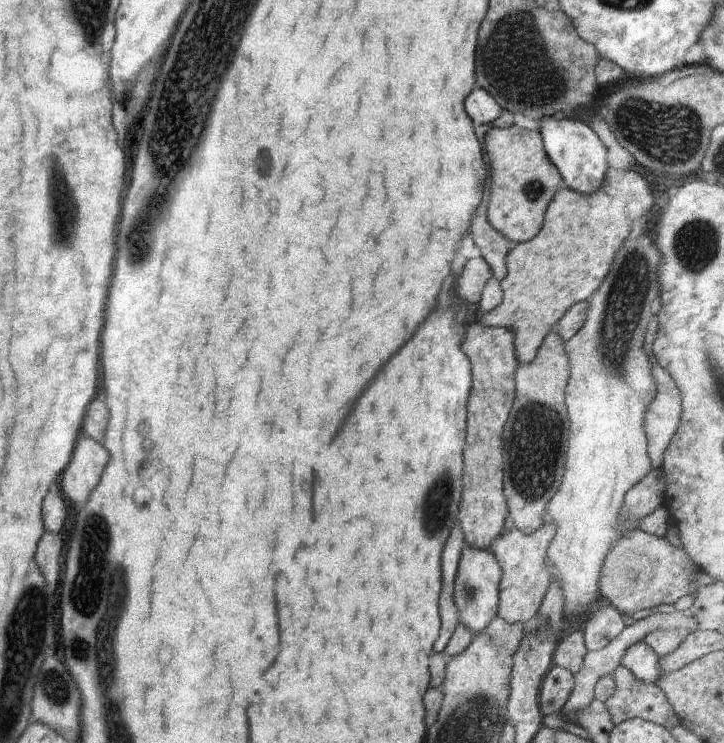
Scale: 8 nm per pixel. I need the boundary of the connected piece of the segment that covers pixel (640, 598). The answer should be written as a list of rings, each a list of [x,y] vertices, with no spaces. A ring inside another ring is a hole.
[[[632,529],[607,552],[599,576],[599,594],[606,596],[622,615],[632,615],[659,604],[672,604],[681,596],[695,596],[698,587],[691,581],[691,567],[696,568],[681,546],[675,548],[666,538]]]

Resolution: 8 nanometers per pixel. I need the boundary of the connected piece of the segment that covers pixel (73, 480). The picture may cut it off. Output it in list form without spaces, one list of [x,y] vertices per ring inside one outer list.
[[[84,435],[78,438],[69,468],[59,482],[64,496],[68,496],[77,506],[84,505],[100,484],[104,466],[110,460],[108,456],[108,451],[96,439],[84,438]]]

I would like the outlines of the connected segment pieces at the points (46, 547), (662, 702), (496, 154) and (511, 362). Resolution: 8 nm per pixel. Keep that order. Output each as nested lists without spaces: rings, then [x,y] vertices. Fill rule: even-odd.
[[[46,532],[46,538],[42,538],[42,546],[38,546],[38,564],[42,566],[42,574],[46,574],[46,582],[50,582],[50,592],[58,588],[60,582],[60,562],[66,548],[62,548],[60,534]]]
[[[622,664],[612,674],[616,683],[616,690],[604,704],[608,712],[610,712],[615,725],[634,718],[653,722],[655,725],[663,727],[680,723],[672,705],[668,702],[666,695],[659,686],[656,686],[654,683],[641,681]]]
[[[515,124],[503,129],[491,128],[485,135],[485,143],[486,152],[492,164],[490,196],[485,199],[488,202],[487,217],[490,224],[514,244],[532,240],[542,228],[550,201],[559,189],[565,186],[562,175],[546,154],[541,134],[538,131],[529,131]]]
[[[480,321],[466,328],[461,349],[471,362],[471,396],[463,450],[463,489],[457,524],[471,547],[488,549],[505,528],[508,507],[503,493],[503,426],[515,397],[515,370],[520,362],[515,353],[515,332],[506,327],[489,327]]]

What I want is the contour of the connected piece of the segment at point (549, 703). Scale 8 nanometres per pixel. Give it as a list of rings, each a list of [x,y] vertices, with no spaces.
[[[552,665],[542,681],[538,704],[545,715],[561,712],[575,685],[575,675],[561,666]]]

